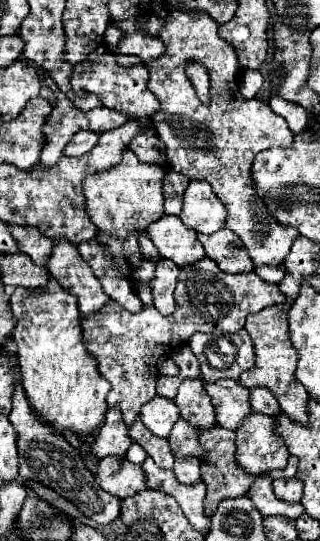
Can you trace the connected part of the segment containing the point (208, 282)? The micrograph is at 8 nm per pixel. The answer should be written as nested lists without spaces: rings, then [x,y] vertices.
[[[203,257],[201,261],[195,261],[193,265],[179,269],[179,281],[175,287],[175,301],[177,301],[177,309],[173,315],[167,315],[167,317],[163,317],[157,309],[143,309],[139,313],[129,313],[129,311],[121,309],[115,301],[111,301],[107,307],[103,307],[103,311],[95,313],[93,317],[85,317],[81,321],[87,351],[99,359],[99,371],[111,383],[111,391],[107,395],[107,405],[113,409],[113,407],[119,407],[121,401],[133,401],[133,411],[127,411],[133,415],[125,415],[127,425],[133,425],[133,421],[139,417],[139,409],[155,395],[155,383],[157,383],[157,377],[154,374],[157,373],[155,367],[159,358],[166,354],[165,349],[173,349],[177,345],[187,343],[195,331],[237,333],[243,329],[243,323],[249,313],[257,313],[265,307],[285,303],[287,297],[279,291],[277,283],[263,281],[261,277],[257,277],[255,271],[243,273],[243,275],[221,273],[221,269],[217,267],[217,263],[213,259]]]

